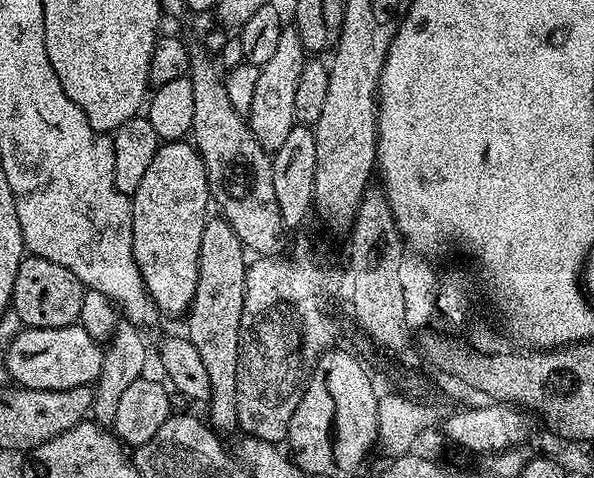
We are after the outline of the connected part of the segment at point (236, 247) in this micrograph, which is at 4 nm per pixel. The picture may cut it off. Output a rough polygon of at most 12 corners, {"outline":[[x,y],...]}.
{"outline":[[204,221],[186,335],[210,374],[207,419],[238,425],[246,249]]}

